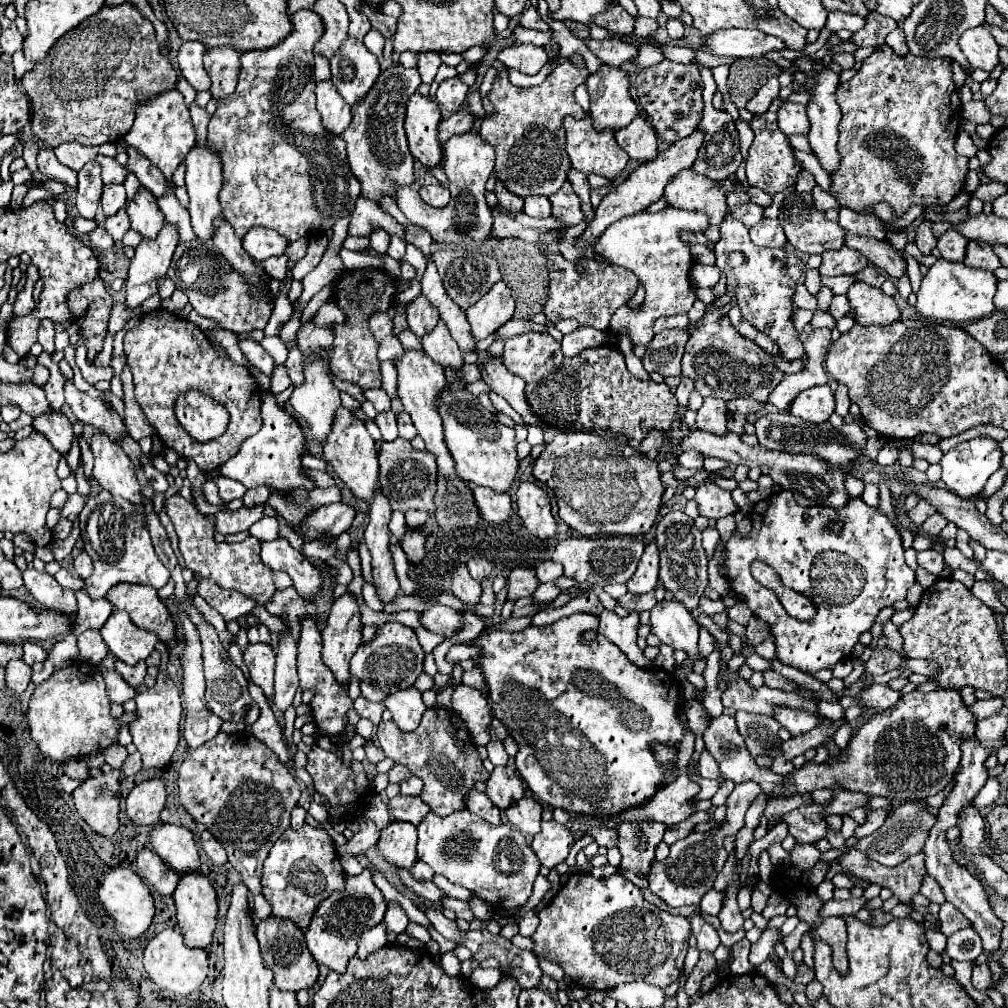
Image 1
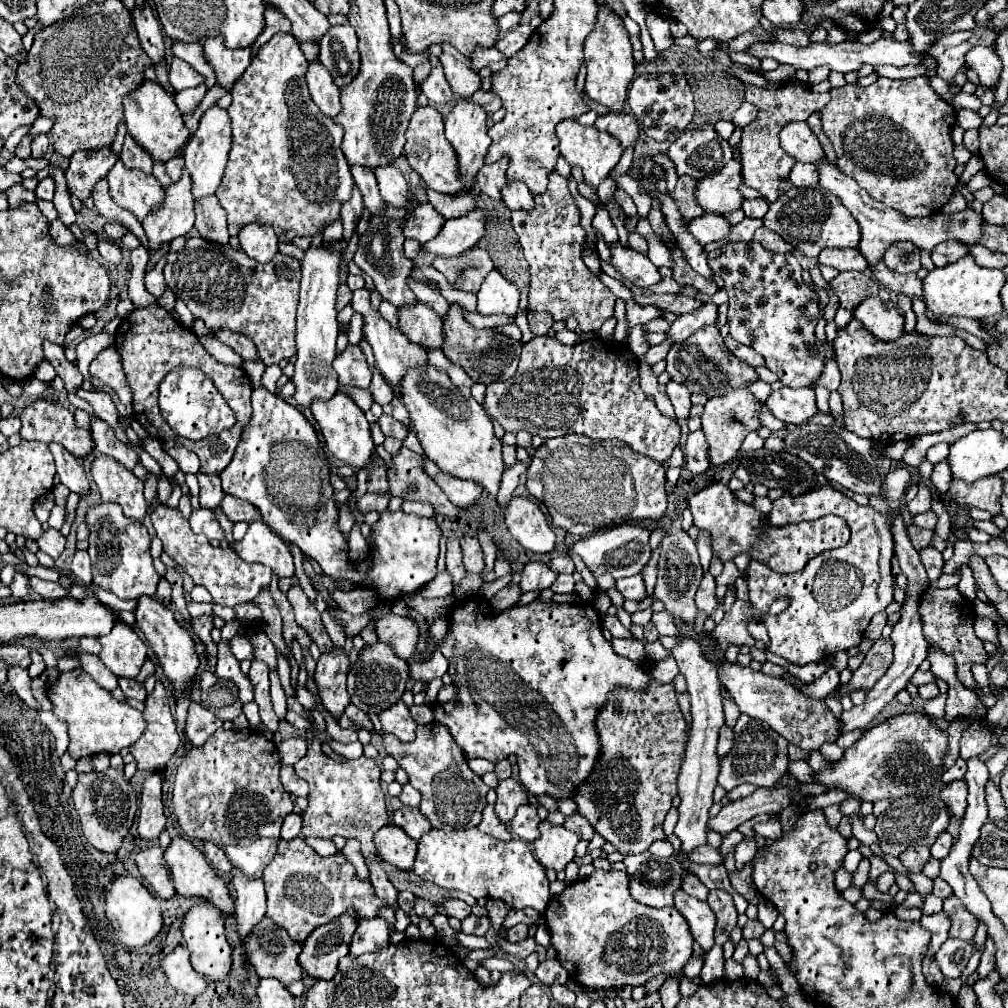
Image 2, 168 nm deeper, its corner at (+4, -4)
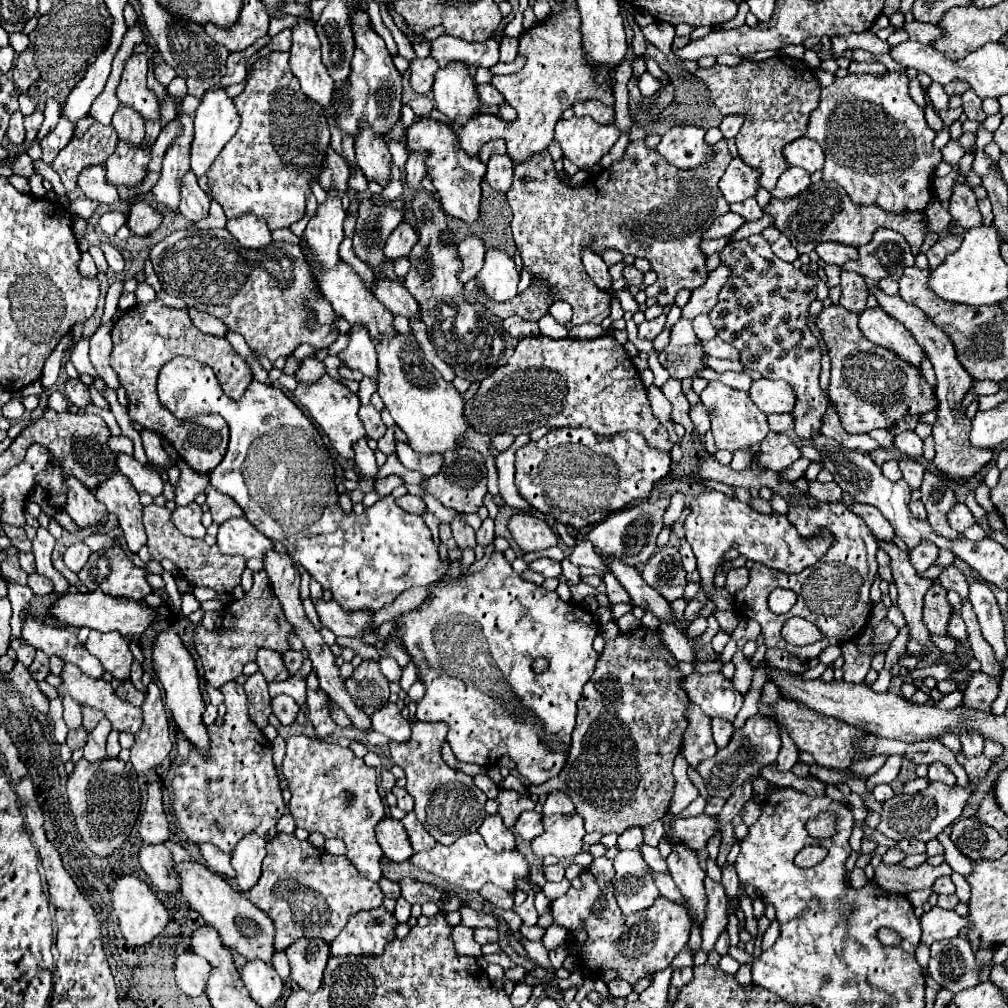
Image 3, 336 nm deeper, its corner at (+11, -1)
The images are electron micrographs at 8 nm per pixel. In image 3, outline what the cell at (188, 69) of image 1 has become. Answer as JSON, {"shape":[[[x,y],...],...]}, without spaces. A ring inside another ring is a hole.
{"shape":[[[167,64],[155,66],[155,78],[157,78],[163,86],[167,86],[175,76],[177,76],[177,74],[175,74],[175,70],[173,70],[171,66],[167,66]]]}

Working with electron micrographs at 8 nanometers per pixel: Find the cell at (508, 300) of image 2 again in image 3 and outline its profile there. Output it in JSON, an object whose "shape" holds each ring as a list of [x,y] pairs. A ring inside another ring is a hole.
{"shape":[[[489,250],[485,264],[477,274],[479,288],[497,302],[507,302],[517,294],[519,272],[513,258],[505,250]]]}

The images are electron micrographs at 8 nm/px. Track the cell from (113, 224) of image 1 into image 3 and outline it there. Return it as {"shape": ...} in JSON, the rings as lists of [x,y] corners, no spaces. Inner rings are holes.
{"shape":[[[107,212],[107,214],[103,214],[101,220],[99,220],[103,232],[109,234],[109,236],[113,236],[125,222],[127,222],[127,216],[121,214],[121,212]]]}

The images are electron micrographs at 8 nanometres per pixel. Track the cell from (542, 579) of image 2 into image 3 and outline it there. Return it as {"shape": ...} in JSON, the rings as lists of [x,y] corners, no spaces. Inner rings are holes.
{"shape":[[[539,558],[529,564],[531,570],[541,572],[545,578],[559,578],[561,576],[561,562],[551,560],[551,558]]]}

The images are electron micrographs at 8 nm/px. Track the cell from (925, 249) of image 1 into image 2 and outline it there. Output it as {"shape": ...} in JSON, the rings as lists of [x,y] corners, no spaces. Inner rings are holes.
{"shape":[[[892,243],[892,247],[888,247],[884,261],[890,269],[898,271],[898,273],[916,273],[922,265],[920,265],[920,249],[914,243]]]}

